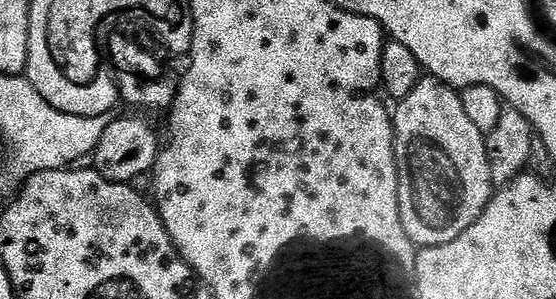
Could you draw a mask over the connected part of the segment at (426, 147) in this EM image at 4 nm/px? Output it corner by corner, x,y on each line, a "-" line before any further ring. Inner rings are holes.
420,78
417,88
394,107
393,120
398,129
409,130
411,157
405,170
411,173
411,190
415,193
415,210
431,230
447,238
456,238
481,216
493,193
487,159
487,139
469,120
458,89
435,78

